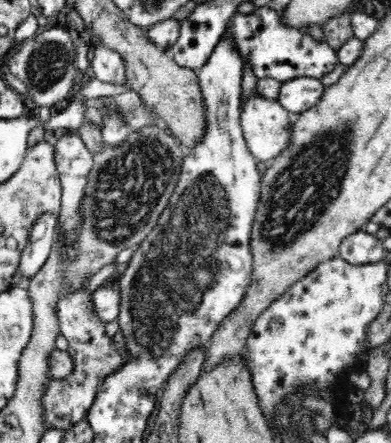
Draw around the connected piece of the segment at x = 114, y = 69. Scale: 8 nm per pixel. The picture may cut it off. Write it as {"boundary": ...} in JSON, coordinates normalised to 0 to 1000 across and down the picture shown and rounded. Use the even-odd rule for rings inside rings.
{"boundary":[[[243,102],[230,122],[228,147],[228,165],[240,181],[286,187],[304,201],[330,196],[317,169],[312,126],[286,111]]]}

